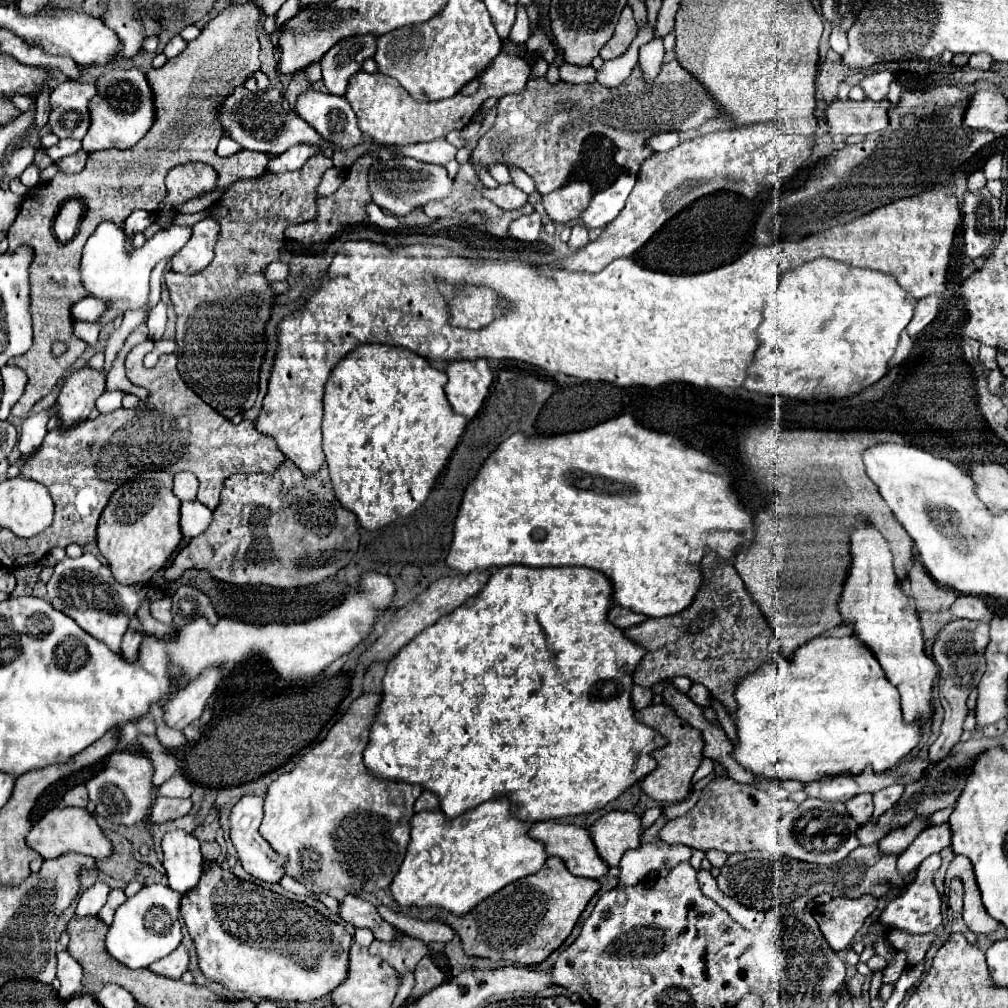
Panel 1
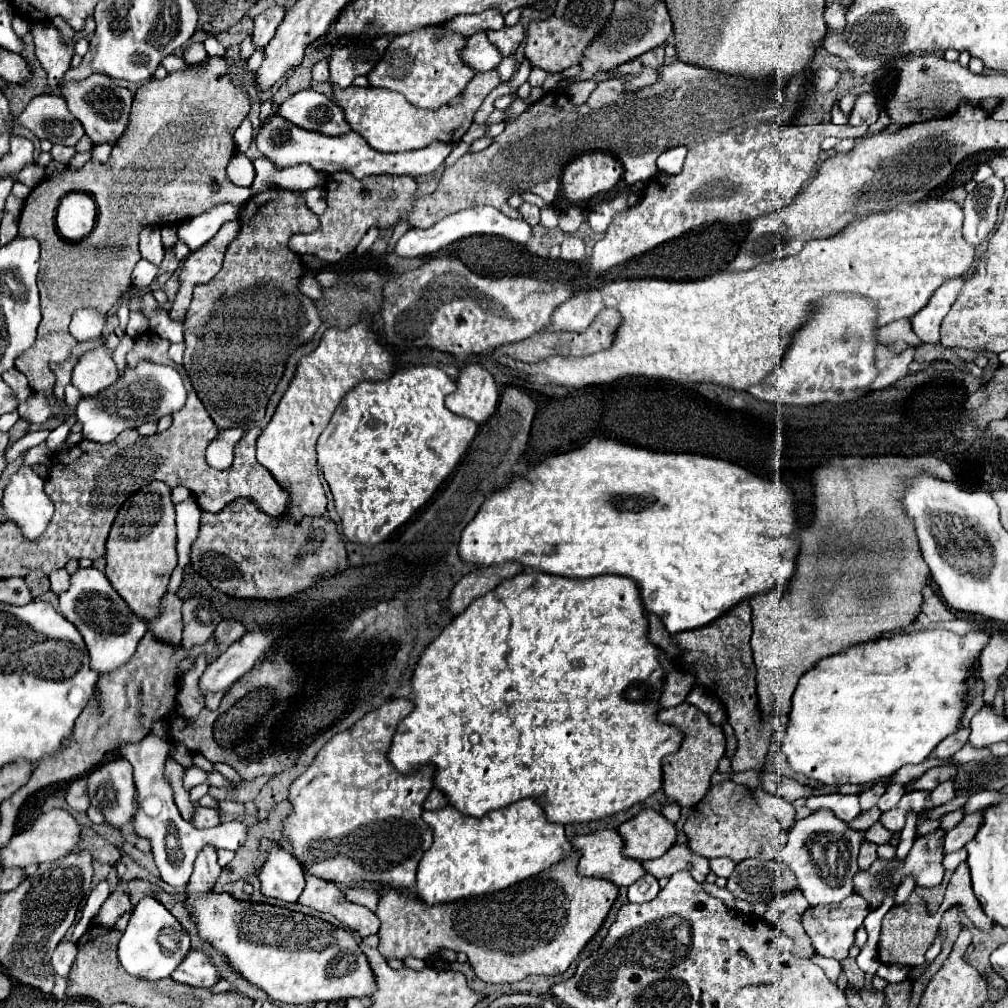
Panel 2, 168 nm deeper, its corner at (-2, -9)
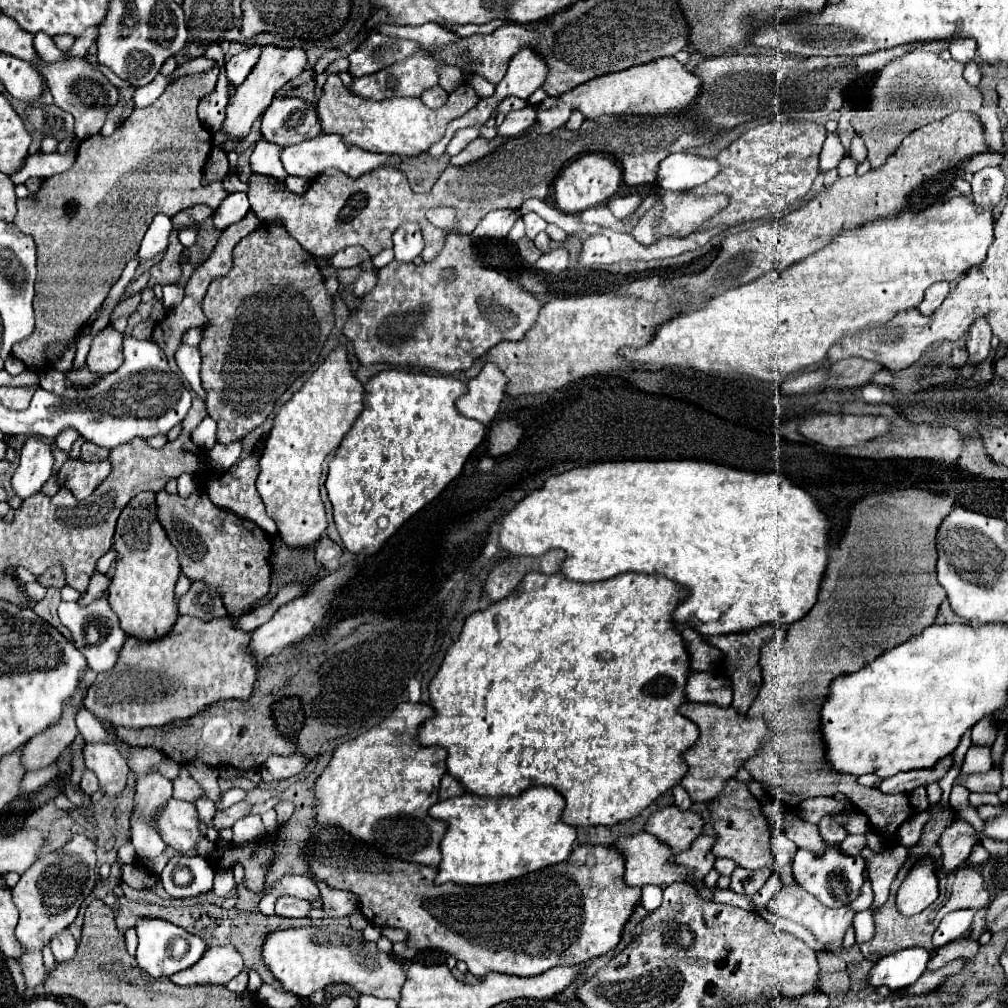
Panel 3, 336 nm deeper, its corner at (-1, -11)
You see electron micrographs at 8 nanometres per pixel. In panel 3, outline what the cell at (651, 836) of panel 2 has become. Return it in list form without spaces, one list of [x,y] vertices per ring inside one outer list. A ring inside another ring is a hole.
[[[672,805],[652,813],[644,825],[644,831],[658,837],[674,855],[678,855],[700,835],[702,825],[704,821],[696,813],[680,811]]]

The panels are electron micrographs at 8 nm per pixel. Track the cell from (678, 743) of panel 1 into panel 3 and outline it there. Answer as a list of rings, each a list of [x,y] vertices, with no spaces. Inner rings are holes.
[[[684,703],[678,707],[678,713],[694,721],[700,729],[700,737],[694,747],[682,755],[688,765],[688,773],[682,777],[680,785],[686,789],[692,801],[712,801],[722,791],[726,779],[736,775],[744,759],[752,757],[760,743],[770,737],[770,729],[762,719],[740,717],[732,707],[724,709],[710,703]]]

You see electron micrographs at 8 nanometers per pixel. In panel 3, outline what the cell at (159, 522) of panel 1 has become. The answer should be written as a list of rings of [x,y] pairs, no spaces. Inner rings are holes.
[[[142,491],[130,499],[128,507],[118,517],[114,535],[116,565],[108,587],[108,601],[114,613],[120,617],[122,629],[128,635],[156,639],[162,637],[174,625],[178,607],[174,599],[174,585],[180,575],[178,553],[168,539],[166,529],[156,515],[156,493]]]

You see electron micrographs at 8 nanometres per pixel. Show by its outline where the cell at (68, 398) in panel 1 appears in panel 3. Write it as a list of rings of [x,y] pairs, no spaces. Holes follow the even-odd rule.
[[[110,325],[102,329],[90,345],[86,365],[90,373],[100,377],[114,373],[122,365],[122,333],[114,331]]]

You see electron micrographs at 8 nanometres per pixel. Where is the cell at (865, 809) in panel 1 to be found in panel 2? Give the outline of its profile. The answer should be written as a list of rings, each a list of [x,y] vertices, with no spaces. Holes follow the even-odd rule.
[[[875,785],[873,789],[869,789],[869,791],[863,791],[861,795],[859,795],[859,799],[861,799],[861,811],[867,811],[867,809],[871,809],[873,805],[877,805],[877,801],[879,801],[879,797],[885,793],[885,785]]]

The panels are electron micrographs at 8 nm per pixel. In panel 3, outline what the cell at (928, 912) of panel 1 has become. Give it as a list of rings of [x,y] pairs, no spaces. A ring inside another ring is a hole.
[[[976,845],[968,857],[968,863],[970,865],[986,865],[986,859],[990,857],[990,853],[982,847],[982,845]]]

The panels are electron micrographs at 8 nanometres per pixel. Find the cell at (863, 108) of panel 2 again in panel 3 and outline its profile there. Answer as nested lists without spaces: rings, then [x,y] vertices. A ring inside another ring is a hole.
[[[836,131],[828,133],[828,137],[824,141],[824,149],[820,153],[820,171],[828,171],[828,169],[838,167],[842,157],[844,157],[844,145],[840,141],[840,135]]]

